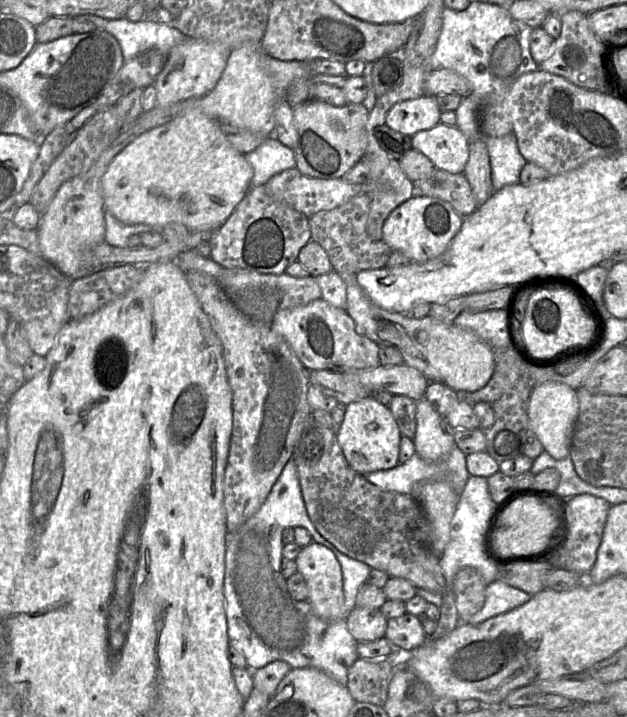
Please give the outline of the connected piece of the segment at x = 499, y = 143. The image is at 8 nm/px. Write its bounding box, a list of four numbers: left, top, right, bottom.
[485,133,527,191]

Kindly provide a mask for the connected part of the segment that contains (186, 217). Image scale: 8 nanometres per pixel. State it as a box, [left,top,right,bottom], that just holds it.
[102,111,253,234]

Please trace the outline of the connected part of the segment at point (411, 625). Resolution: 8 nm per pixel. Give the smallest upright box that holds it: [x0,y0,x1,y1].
[385,613,427,652]

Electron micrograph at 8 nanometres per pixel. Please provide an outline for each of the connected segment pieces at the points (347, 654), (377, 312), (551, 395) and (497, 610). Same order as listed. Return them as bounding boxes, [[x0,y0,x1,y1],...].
[[223,457,372,687],[339,274,495,392],[528,381,579,460],[461,580,531,624]]

